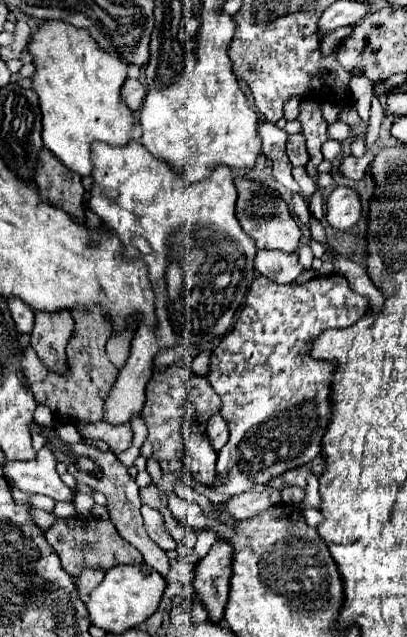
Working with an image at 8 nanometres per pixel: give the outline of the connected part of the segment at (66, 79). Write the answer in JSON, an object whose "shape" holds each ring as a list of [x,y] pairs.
{"shape":[[[43,21],[39,29],[31,35],[27,51],[33,57],[35,73],[31,77],[31,87],[39,95],[39,109],[43,115],[43,143],[45,147],[61,157],[61,161],[77,171],[81,177],[91,175],[91,143],[105,141],[109,145],[125,145],[131,139],[133,113],[121,103],[119,89],[127,79],[127,65],[115,55],[109,55],[97,47],[89,37],[89,31],[77,29],[63,21]]]}

